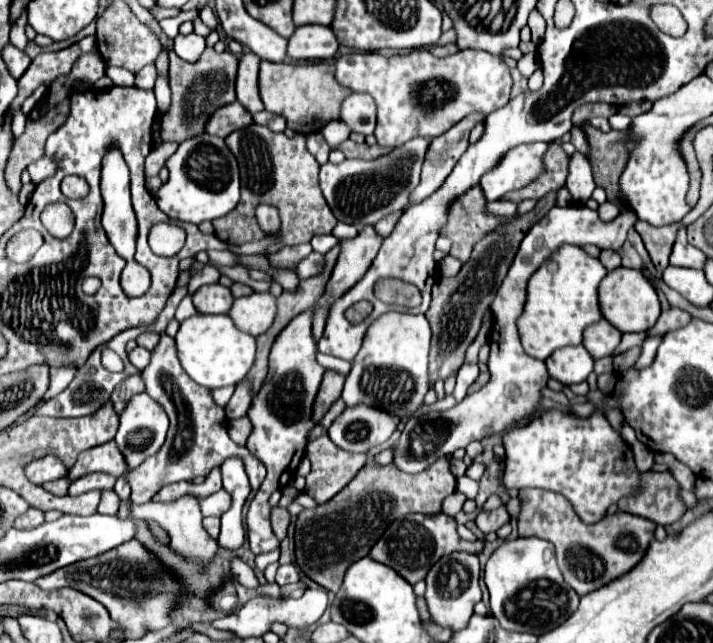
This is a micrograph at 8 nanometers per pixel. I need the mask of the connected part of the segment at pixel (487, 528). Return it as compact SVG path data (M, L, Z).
M501 504L499 508L495 510L479 510L477 512L477 518L475 518L475 524L481 532L497 532L503 524L507 524L511 520L505 504Z

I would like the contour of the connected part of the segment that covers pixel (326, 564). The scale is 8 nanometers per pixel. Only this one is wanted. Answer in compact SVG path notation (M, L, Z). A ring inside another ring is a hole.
M373 458L367 460L365 468L357 472L357 476L329 502L303 510L295 522L295 558L297 566L307 574L313 582L323 586L325 590L337 594L343 576L351 564L365 558L371 546L381 538L383 524L387 528L399 516L421 512L421 514L437 514L441 512L443 500L453 494L457 488L457 478L451 472L449 460L439 458L419 474L399 472L391 462L387 466L377 464Z

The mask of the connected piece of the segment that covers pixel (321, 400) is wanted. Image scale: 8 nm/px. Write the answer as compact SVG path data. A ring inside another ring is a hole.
M333 370L325 372L321 388L319 388L319 394L317 394L317 400L315 400L315 408L313 408L313 420L315 422L319 422L323 418L323 414L331 408L331 404L341 396L343 384L345 384L345 376L343 374L333 372Z

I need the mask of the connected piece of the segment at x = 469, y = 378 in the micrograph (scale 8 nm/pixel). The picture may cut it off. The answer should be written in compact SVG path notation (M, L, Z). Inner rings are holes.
M461 366L459 368L459 374L457 374L457 384L455 384L455 390L453 390L453 398L457 402L461 402L467 394L467 388L475 382L479 374L479 368L477 366Z

